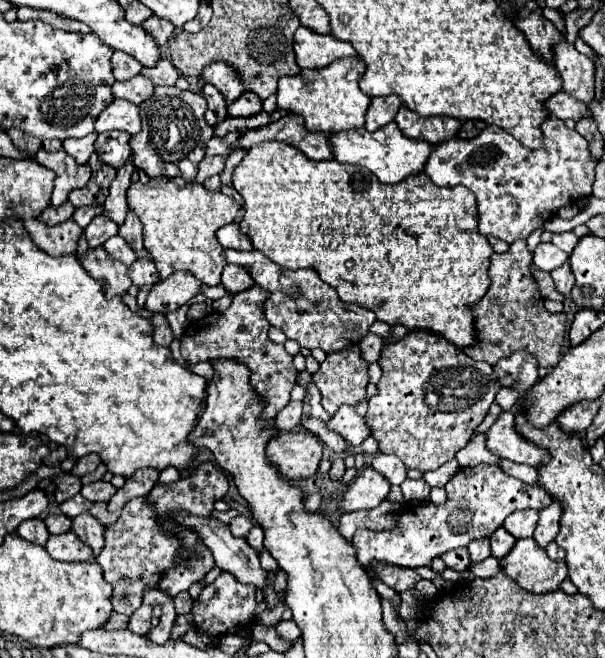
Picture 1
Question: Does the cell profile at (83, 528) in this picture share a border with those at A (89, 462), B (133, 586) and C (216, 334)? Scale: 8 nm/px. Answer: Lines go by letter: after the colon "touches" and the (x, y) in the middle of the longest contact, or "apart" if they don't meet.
A: apart
B: touches (105, 543)
C: apart

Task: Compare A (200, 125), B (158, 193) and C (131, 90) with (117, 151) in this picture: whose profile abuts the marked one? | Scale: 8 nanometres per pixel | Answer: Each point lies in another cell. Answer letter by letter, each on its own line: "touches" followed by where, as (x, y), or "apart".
A: touches (129, 146)
B: apart
C: apart

